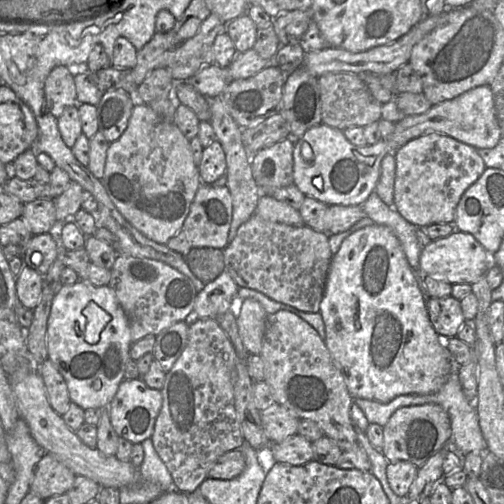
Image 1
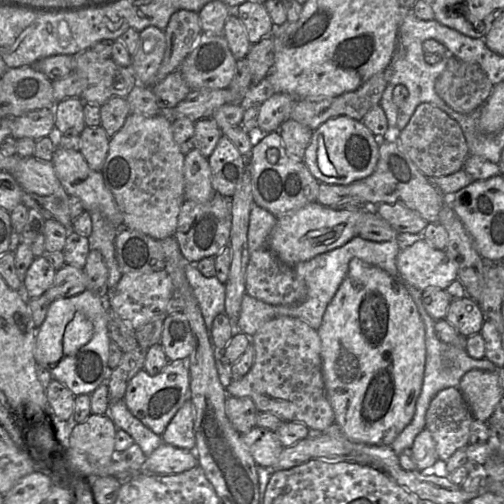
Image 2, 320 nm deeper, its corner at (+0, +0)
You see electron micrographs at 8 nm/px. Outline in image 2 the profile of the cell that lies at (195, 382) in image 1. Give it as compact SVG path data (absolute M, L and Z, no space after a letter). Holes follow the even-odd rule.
M190 399L170 420L161 438L165 444L183 450L195 451L194 406Z

